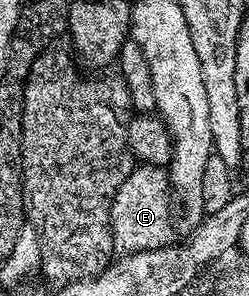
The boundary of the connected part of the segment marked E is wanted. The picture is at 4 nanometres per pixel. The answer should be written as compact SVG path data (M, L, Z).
M149 163L139 164L130 174L124 183L120 183L120 191L112 199L110 208L110 234L114 240L115 250L119 254L139 253L140 251L152 251L165 245L175 244L174 237L174 209L170 206L172 202L172 190L170 187L169 172L161 165Z

